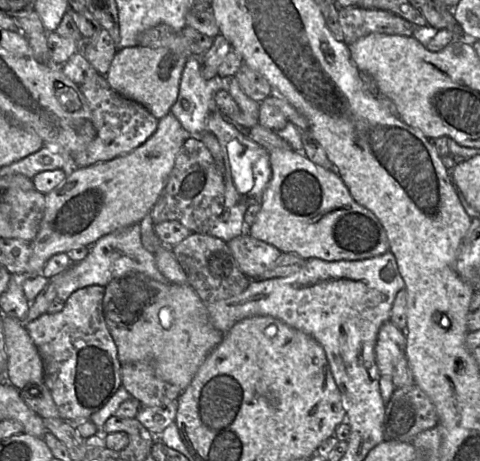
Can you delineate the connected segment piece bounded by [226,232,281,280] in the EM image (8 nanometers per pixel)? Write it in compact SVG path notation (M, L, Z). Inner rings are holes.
M247 232L226 243L240 270L250 280L258 279L273 267L281 252L274 246L257 240Z

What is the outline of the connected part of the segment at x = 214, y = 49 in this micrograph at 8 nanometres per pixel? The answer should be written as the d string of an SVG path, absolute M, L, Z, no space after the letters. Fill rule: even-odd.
M221 34L214 38L212 47L199 59L203 67L215 68L217 76L226 79L235 77L243 65L241 56Z

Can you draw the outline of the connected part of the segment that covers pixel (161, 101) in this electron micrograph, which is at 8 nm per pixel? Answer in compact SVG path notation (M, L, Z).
M177 33L176 38L165 47L134 46L120 49L116 52L105 78L114 91L140 103L153 116L161 119L170 113L177 100L182 72L189 58L188 41Z

